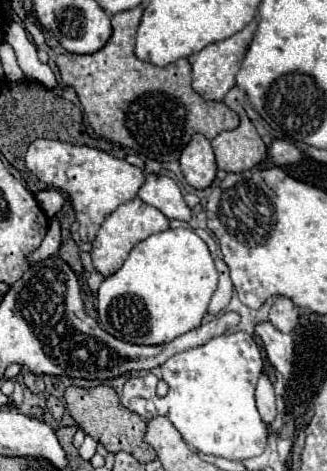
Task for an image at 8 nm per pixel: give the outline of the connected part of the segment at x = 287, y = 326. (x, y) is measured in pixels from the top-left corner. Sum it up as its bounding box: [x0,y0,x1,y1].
[270,296,298,334]

